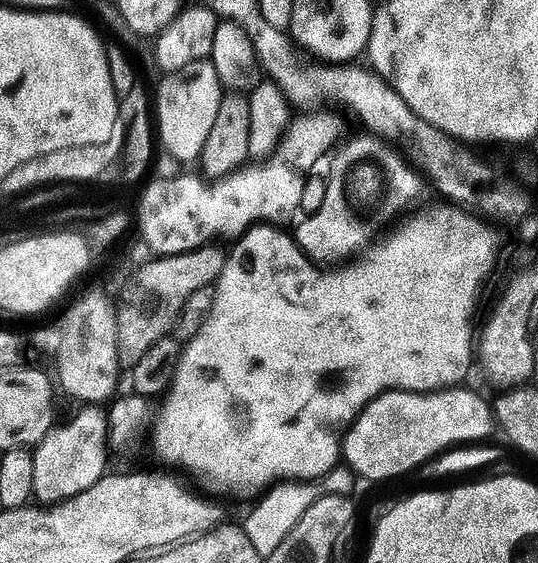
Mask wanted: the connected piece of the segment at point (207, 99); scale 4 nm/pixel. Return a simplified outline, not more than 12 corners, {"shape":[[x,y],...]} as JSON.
{"shape":[[210,61],[168,74],[157,135],[184,165],[198,160],[225,88]]}

